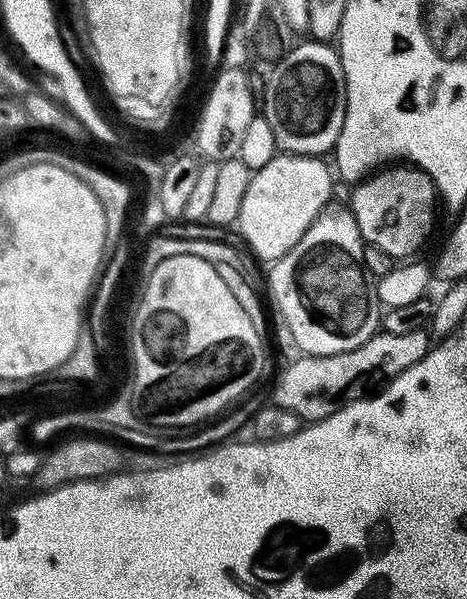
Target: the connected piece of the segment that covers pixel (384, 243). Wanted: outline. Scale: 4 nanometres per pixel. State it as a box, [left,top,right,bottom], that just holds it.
[347,164,439,260]

